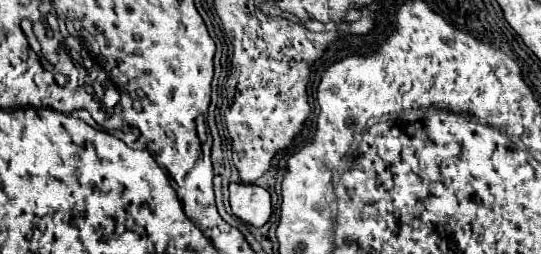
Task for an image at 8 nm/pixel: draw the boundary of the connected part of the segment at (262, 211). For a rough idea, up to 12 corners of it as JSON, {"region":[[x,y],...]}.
{"region":[[230,183],[236,217],[262,227],[270,193],[250,183]]}

